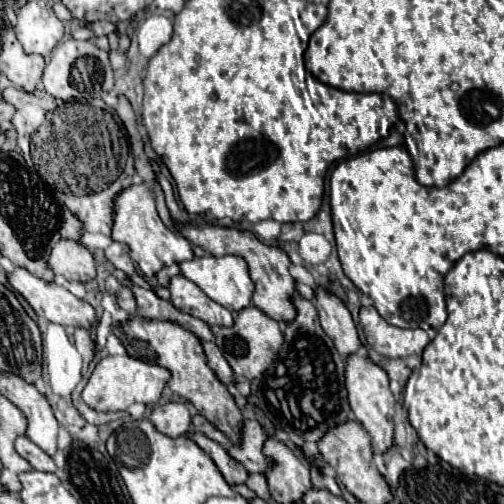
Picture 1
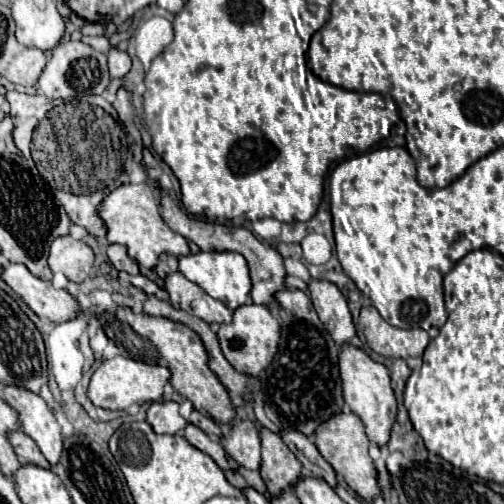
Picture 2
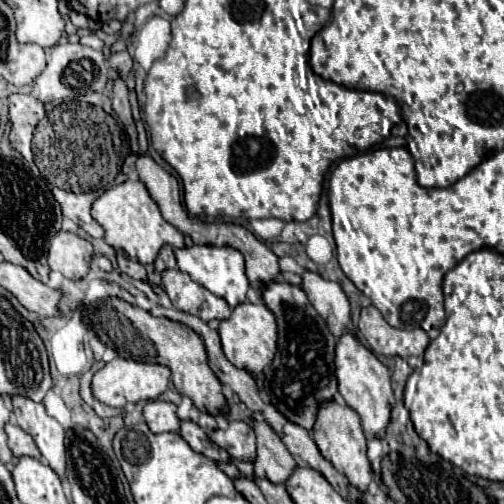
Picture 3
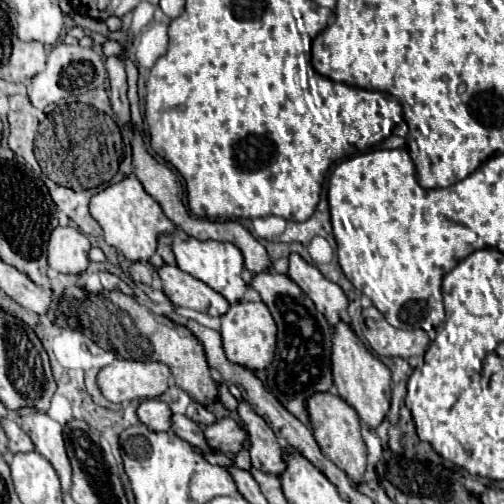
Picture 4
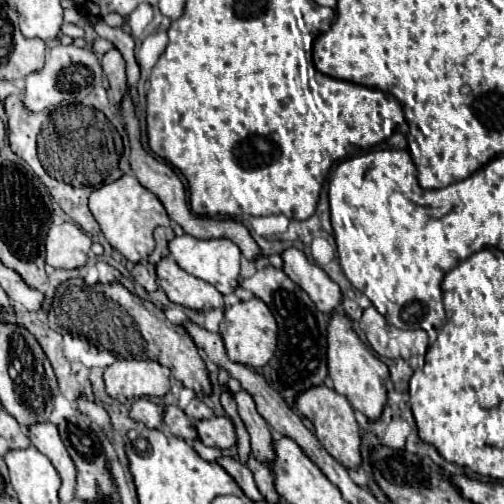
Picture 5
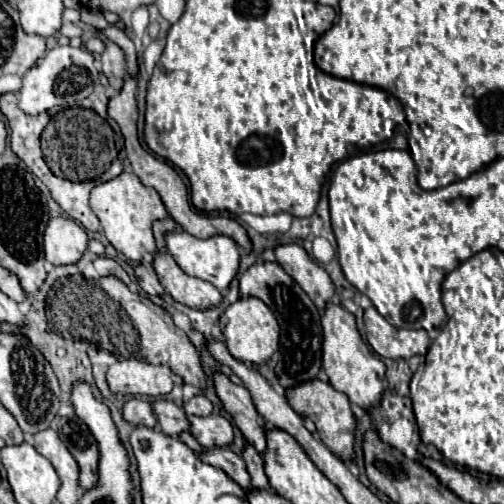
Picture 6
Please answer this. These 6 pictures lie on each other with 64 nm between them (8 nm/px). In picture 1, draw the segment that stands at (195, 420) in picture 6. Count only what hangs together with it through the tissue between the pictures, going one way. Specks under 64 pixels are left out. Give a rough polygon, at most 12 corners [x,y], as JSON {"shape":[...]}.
{"shape":[[256,420],[242,426],[242,444],[230,456],[252,472],[266,472],[272,460],[262,448],[268,434]]}

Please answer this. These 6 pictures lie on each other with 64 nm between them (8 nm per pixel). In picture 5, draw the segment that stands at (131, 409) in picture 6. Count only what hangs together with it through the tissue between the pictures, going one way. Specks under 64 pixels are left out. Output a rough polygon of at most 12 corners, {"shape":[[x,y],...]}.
{"shape":[[152,400],[134,402],[130,416],[162,430],[164,408]]}

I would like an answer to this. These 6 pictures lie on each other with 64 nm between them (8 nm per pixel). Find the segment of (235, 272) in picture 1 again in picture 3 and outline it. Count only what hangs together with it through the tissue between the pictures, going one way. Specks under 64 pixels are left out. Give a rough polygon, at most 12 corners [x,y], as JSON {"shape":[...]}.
{"shape":[[230,246],[174,250],[180,272],[230,308],[246,302],[244,256]]}

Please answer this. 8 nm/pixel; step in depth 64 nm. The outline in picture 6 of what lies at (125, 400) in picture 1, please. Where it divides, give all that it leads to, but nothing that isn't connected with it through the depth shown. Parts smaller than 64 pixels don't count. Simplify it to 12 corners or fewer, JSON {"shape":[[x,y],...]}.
{"shape":[[118,360],[106,372],[110,392],[164,396],[172,370]]}

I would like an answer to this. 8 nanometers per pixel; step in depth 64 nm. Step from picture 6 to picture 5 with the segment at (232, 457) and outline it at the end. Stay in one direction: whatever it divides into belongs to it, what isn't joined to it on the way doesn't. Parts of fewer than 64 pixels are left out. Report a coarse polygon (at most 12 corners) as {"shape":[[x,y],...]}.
{"shape":[[230,456],[216,460],[252,502],[262,502],[252,472]]}

